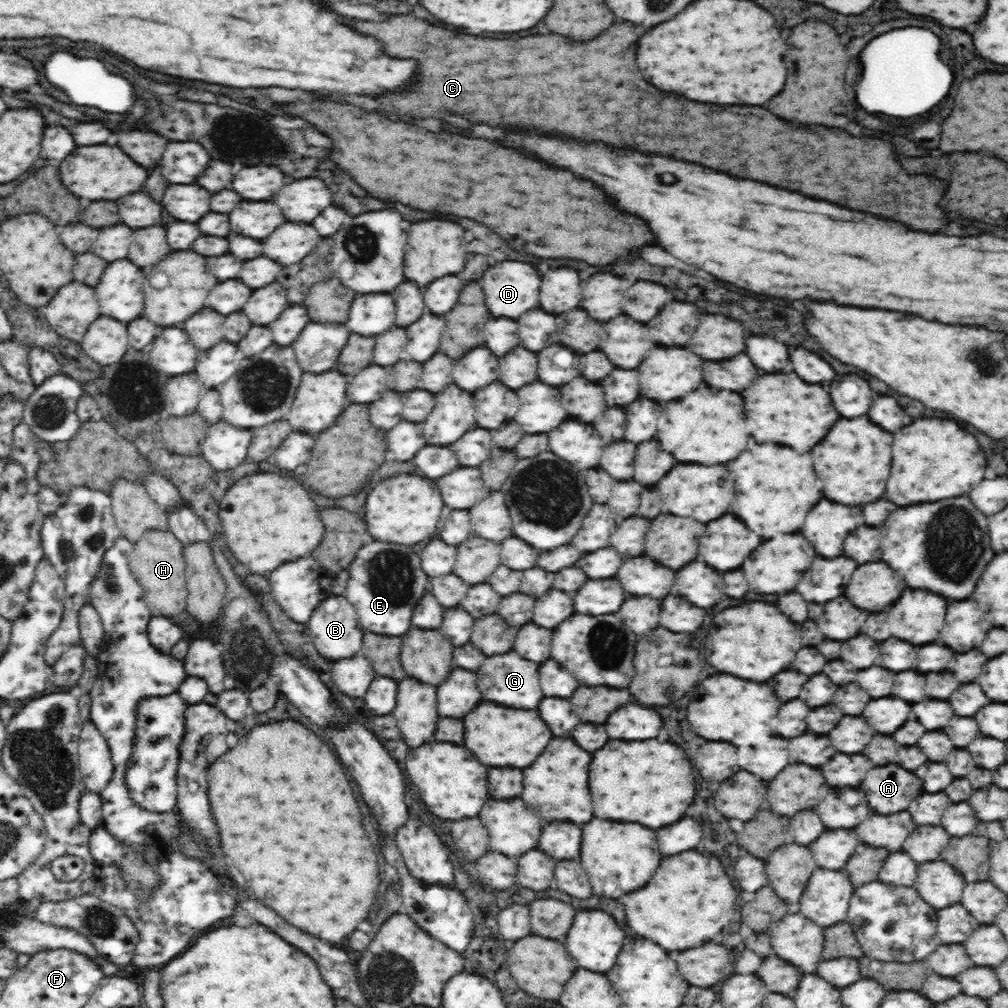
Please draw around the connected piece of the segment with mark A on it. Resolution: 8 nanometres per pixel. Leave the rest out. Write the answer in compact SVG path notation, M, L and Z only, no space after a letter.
M894 764L872 768L860 788L866 792L870 808L878 814L906 810L908 804L922 794L922 782L912 772Z

